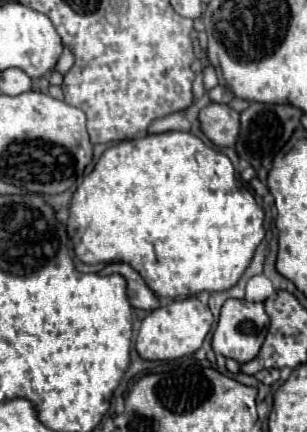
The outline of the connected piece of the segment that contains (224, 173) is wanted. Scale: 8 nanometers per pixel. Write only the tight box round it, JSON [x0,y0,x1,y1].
[66,132,264,298]

